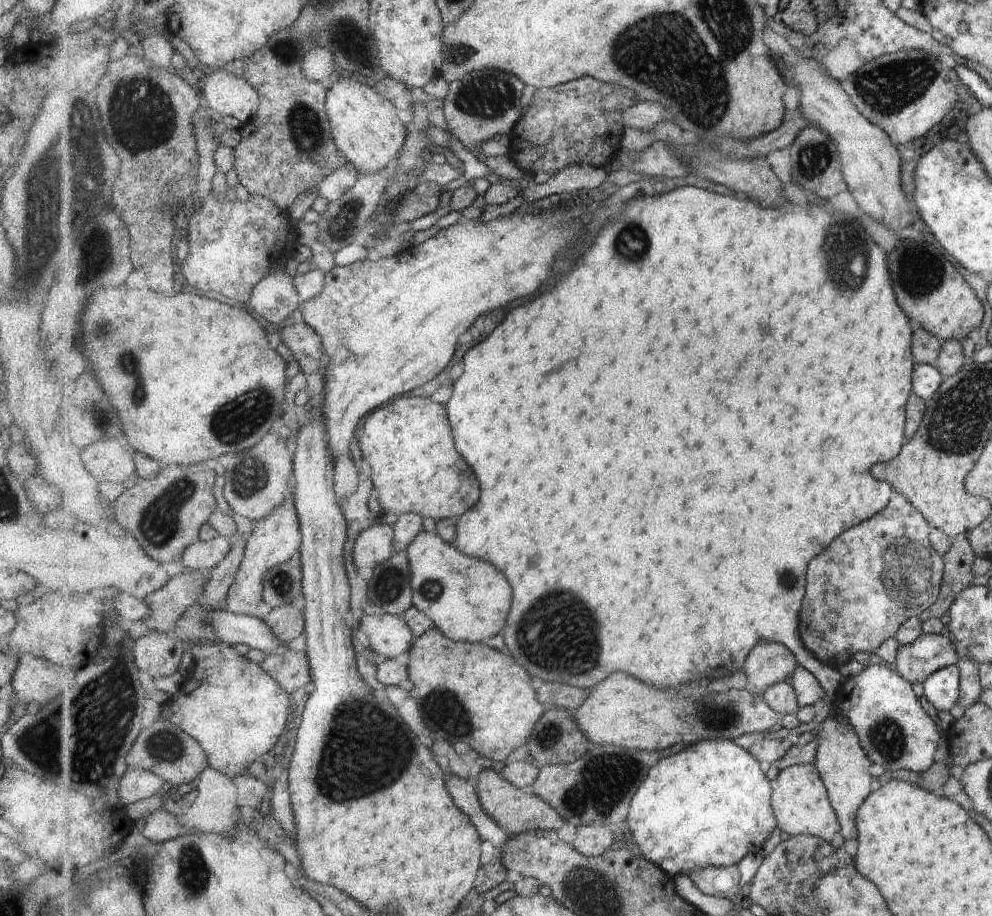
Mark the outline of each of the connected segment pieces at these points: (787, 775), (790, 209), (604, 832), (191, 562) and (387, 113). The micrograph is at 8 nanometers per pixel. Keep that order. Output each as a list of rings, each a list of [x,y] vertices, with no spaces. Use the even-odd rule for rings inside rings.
[[[814,762],[806,765],[793,765],[778,773],[772,807],[775,818],[778,818],[778,828],[791,837],[813,835],[832,843],[835,835],[842,832],[838,813],[832,805],[826,783],[823,782]]]
[[[683,187],[661,196],[665,196],[665,198],[651,200],[649,197],[643,197],[630,203],[626,214],[619,221],[605,226],[600,232],[601,236],[595,238],[597,244],[593,242],[589,245],[587,252],[579,257],[577,266],[561,280],[561,284],[557,288],[553,288],[549,294],[533,300],[535,304],[525,304],[525,306],[511,310],[507,314],[505,322],[483,344],[475,346],[471,352],[467,352],[467,356],[463,360],[465,372],[457,380],[457,384],[453,385],[455,392],[446,404],[446,409],[454,432],[455,444],[459,446],[459,454],[463,454],[463,458],[467,458],[469,466],[475,470],[475,474],[479,474],[479,482],[483,482],[483,498],[479,500],[479,506],[475,506],[473,510],[469,510],[467,514],[457,518],[457,546],[465,554],[471,554],[471,558],[483,558],[483,562],[487,560],[487,562],[499,566],[511,578],[509,582],[515,586],[515,602],[511,608],[511,618],[507,622],[507,630],[503,630],[503,638],[505,638],[507,648],[513,654],[513,658],[517,662],[523,662],[523,666],[527,666],[532,677],[543,678],[549,682],[561,682],[561,684],[569,684],[569,686],[579,686],[579,688],[591,688],[591,686],[601,684],[613,672],[623,670],[623,672],[627,672],[627,674],[631,674],[643,682],[649,682],[659,689],[679,688],[683,684],[691,684],[691,682],[697,682],[701,678],[711,678],[713,680],[711,684],[713,684],[719,678],[725,678],[725,676],[735,674],[735,672],[743,669],[749,653],[761,642],[781,643],[795,653],[799,664],[808,668],[819,679],[821,686],[825,689],[827,700],[833,704],[835,695],[843,686],[846,678],[841,676],[839,669],[828,667],[815,658],[813,652],[807,650],[799,634],[801,604],[805,598],[805,584],[807,584],[807,566],[815,556],[825,552],[839,534],[843,534],[845,530],[849,530],[851,526],[855,526],[859,522],[866,521],[867,518],[871,518],[873,514],[885,509],[889,504],[891,486],[883,481],[877,482],[875,478],[871,478],[869,468],[877,462],[887,462],[887,460],[895,458],[901,450],[903,422],[905,422],[903,406],[905,406],[905,400],[907,400],[909,390],[911,390],[909,374],[911,374],[911,366],[914,366],[911,362],[911,354],[909,354],[909,350],[911,350],[909,342],[913,336],[913,329],[907,326],[905,314],[895,304],[891,284],[887,278],[885,254],[863,232],[861,218],[858,217],[851,221],[849,220],[851,217],[844,215],[836,206],[827,212],[825,204],[821,204],[823,210],[815,208],[815,205],[812,204],[803,207],[790,202],[784,207],[779,207],[779,210],[765,210],[765,207],[761,208],[761,205],[755,204],[753,200],[719,196],[719,194],[711,194],[707,190],[699,190],[699,188]],[[533,310],[535,310],[535,318],[543,318],[541,326],[537,328],[535,334],[533,334]],[[625,374],[633,376],[633,380],[637,382],[637,388],[627,390],[619,382],[615,382],[617,378],[621,378]]]
[[[583,825],[576,829],[570,844],[582,855],[598,857],[609,852],[609,846],[613,844],[613,832],[611,827]]]
[[[223,536],[208,543],[199,540],[183,553],[181,562],[191,571],[205,570],[205,568],[214,569],[226,559],[234,545],[233,540],[233,538]]]
[[[341,76],[339,81],[328,89],[326,109],[334,130],[334,139],[342,155],[353,165],[361,175],[371,175],[383,171],[393,165],[403,152],[408,130],[397,116],[397,107],[379,93],[371,85],[360,84],[354,76]]]

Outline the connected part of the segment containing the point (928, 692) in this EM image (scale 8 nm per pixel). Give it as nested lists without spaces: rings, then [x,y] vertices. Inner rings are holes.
[[[949,665],[932,672],[922,682],[922,689],[923,698],[927,700],[930,710],[935,713],[948,712],[958,697],[957,665]]]

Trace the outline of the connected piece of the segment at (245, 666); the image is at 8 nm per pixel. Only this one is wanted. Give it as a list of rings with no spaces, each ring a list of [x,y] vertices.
[[[223,641],[193,643],[189,650],[195,672],[191,680],[184,679],[171,704],[161,707],[159,719],[179,725],[195,738],[205,750],[212,769],[231,778],[245,775],[250,764],[267,754],[287,729],[294,694],[286,691],[261,664],[241,656]]]

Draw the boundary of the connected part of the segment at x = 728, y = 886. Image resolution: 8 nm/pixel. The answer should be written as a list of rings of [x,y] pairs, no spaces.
[[[707,867],[690,874],[692,882],[707,896],[731,898],[739,894],[739,870],[730,867]]]

